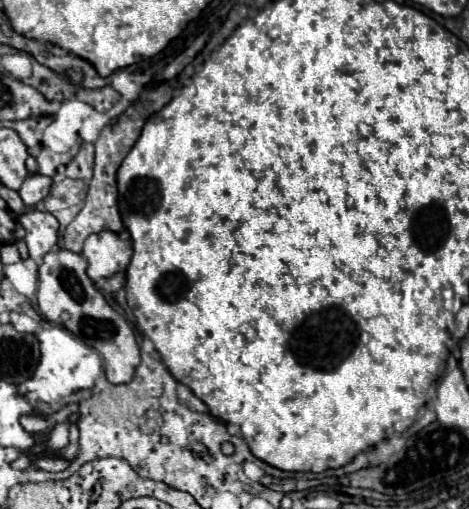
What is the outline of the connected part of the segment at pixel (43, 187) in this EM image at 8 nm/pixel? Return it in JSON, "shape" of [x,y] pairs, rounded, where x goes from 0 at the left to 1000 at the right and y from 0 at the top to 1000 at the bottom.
{"shape":[[[68,342],[51,354],[47,369],[38,373],[43,389],[51,393],[55,405],[77,405],[81,397],[90,397],[102,377],[107,377],[107,361],[111,354],[102,346],[90,346],[90,342]]]}

